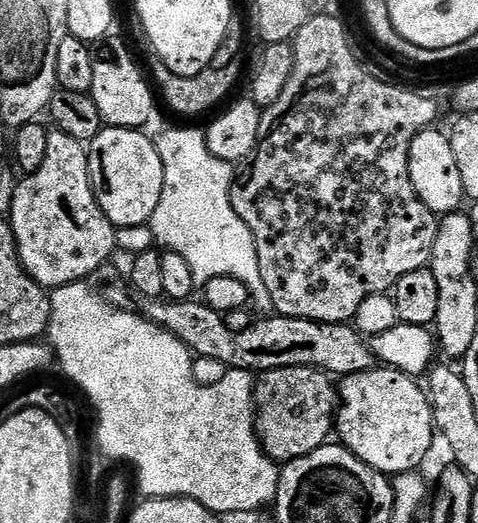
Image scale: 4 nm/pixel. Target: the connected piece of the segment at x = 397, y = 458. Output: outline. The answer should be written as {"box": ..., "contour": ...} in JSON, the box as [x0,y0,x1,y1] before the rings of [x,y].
{"box":[337,366,436,477],"contour":[[[376,366],[370,371],[346,376],[337,387],[337,439],[350,449],[365,465],[377,469],[388,477],[404,475],[407,471],[419,471],[431,451],[431,442],[436,442],[435,413],[427,399],[427,392],[419,387],[412,376],[394,371],[391,367]]]}

